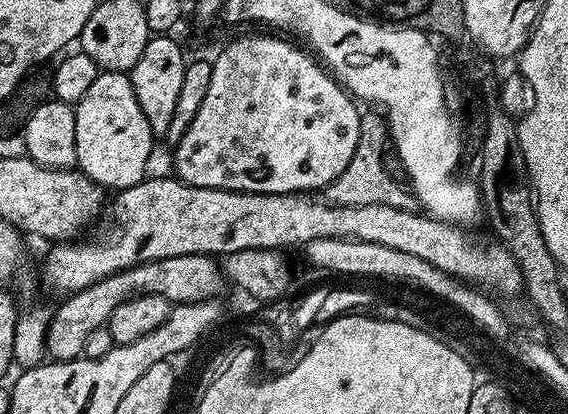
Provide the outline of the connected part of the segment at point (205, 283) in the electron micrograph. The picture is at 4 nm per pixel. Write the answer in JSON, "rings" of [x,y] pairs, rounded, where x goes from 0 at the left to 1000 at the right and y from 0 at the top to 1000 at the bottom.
{"rings":[[[361,614],[312,616],[308,623],[248,633],[246,640],[195,662],[123,710],[106,732],[104,749],[88,758],[79,826],[81,860],[100,872],[132,870],[146,850],[150,816],[162,800],[171,800],[171,790],[187,785],[206,739],[231,717],[268,708],[303,732],[370,727],[387,715],[384,708],[391,703],[393,688],[396,671],[387,633],[377,618]]]}

